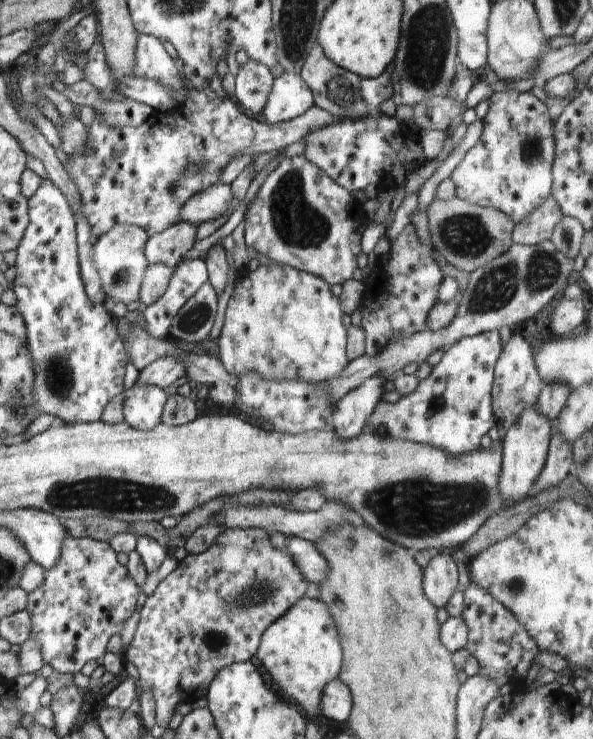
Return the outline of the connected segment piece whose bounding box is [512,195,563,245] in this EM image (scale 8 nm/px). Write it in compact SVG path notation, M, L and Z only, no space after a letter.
M550 195L544 202L527 214L513 228L513 242L535 245L547 241L553 235L556 223L563 217L557 200Z

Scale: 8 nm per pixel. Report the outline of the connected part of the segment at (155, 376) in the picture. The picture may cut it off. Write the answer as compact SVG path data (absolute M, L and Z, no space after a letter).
M166 355L158 357L139 371L136 383L139 385L156 385L159 389L164 389L186 374L186 366L178 357Z

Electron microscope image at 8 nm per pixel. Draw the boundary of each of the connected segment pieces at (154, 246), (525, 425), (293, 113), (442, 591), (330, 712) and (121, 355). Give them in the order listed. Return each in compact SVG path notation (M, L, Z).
M181 220L164 232L149 237L144 254L149 264L160 263L175 269L187 258L196 241L197 226Z
M534 404L522 411L519 419L507 430L500 441L502 463L497 488L506 504L510 505L514 500L524 498L532 490L534 481L537 481L537 476L542 472L552 434L551 423Z
M283 73L273 80L262 114L268 124L277 125L304 114L312 105L313 94L301 75Z
M450 551L434 552L423 571L423 591L437 608L445 607L458 590L458 569Z
M338 679L327 682L322 691L319 704L326 718L337 720L338 722L347 721L352 705L353 698L348 686Z
M42 179L38 190L34 192L28 199L28 216L29 223L26 227L25 233L23 234L22 240L16 249L16 261L13 265L16 268L16 277L12 284L13 291L17 297L17 309L24 319L24 324L27 330L27 341L30 349L30 354L33 360L33 369L35 372L34 381L34 398L35 398L35 409L38 409L41 413L48 413L55 416L57 421L64 423L89 423L101 420L101 414L104 407L111 398L119 395L124 390L123 377L126 372L126 364L128 364L129 354L126 352L125 346L123 345L123 338L117 331L116 319L112 314L108 313L104 308L103 303L93 303L89 296L85 293L85 286L83 285L80 265L77 255L77 232L76 232L76 221L75 214L66 200L62 191L50 180Z

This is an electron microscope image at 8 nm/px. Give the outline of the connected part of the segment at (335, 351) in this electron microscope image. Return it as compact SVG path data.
M278 263L259 264L256 270L243 270L236 279L236 284L232 296L226 306L223 326L221 328L218 340L218 358L221 365L227 373L236 375L240 378L246 373L256 373L271 381L304 381L305 383L314 383L320 385L328 379L337 377L350 362L346 356L347 329L342 323L343 310L339 298L330 291L331 286L319 276L292 268L288 265L279 265Z

